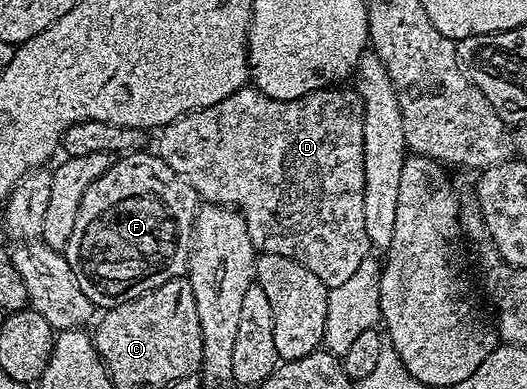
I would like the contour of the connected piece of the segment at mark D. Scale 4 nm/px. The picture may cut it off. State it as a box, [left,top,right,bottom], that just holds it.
[157,84,373,288]

